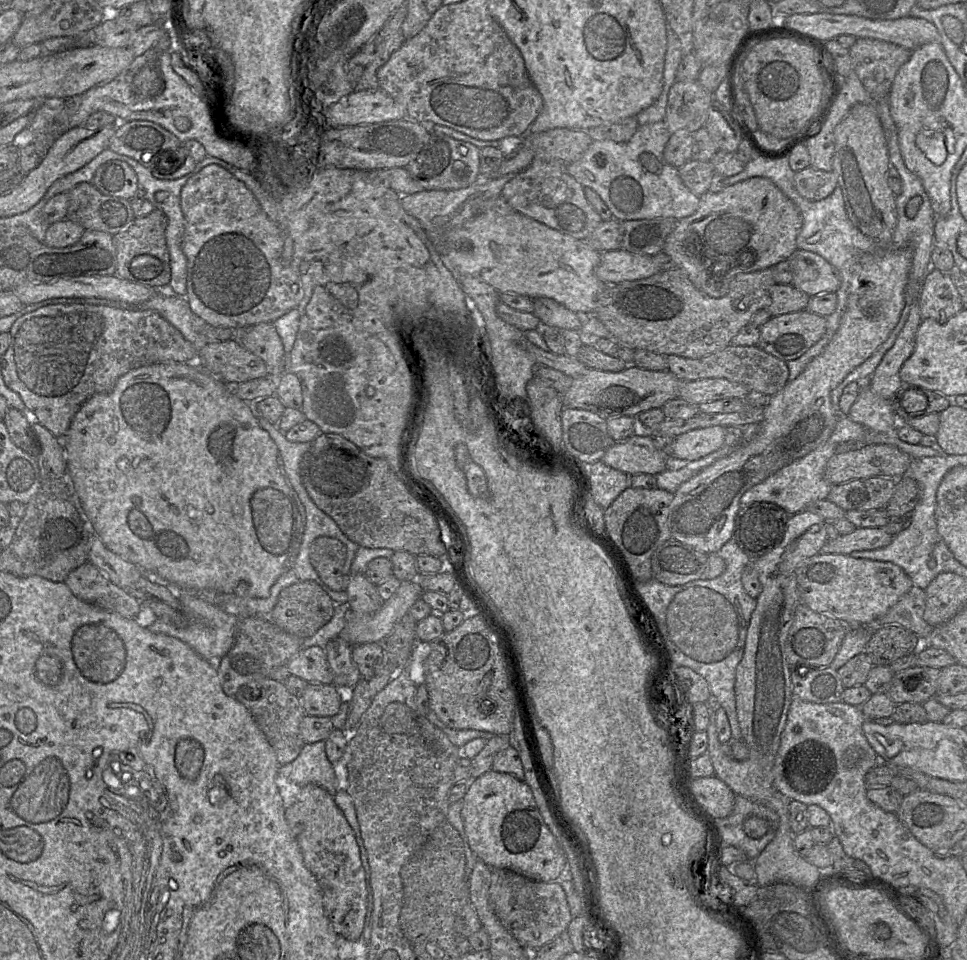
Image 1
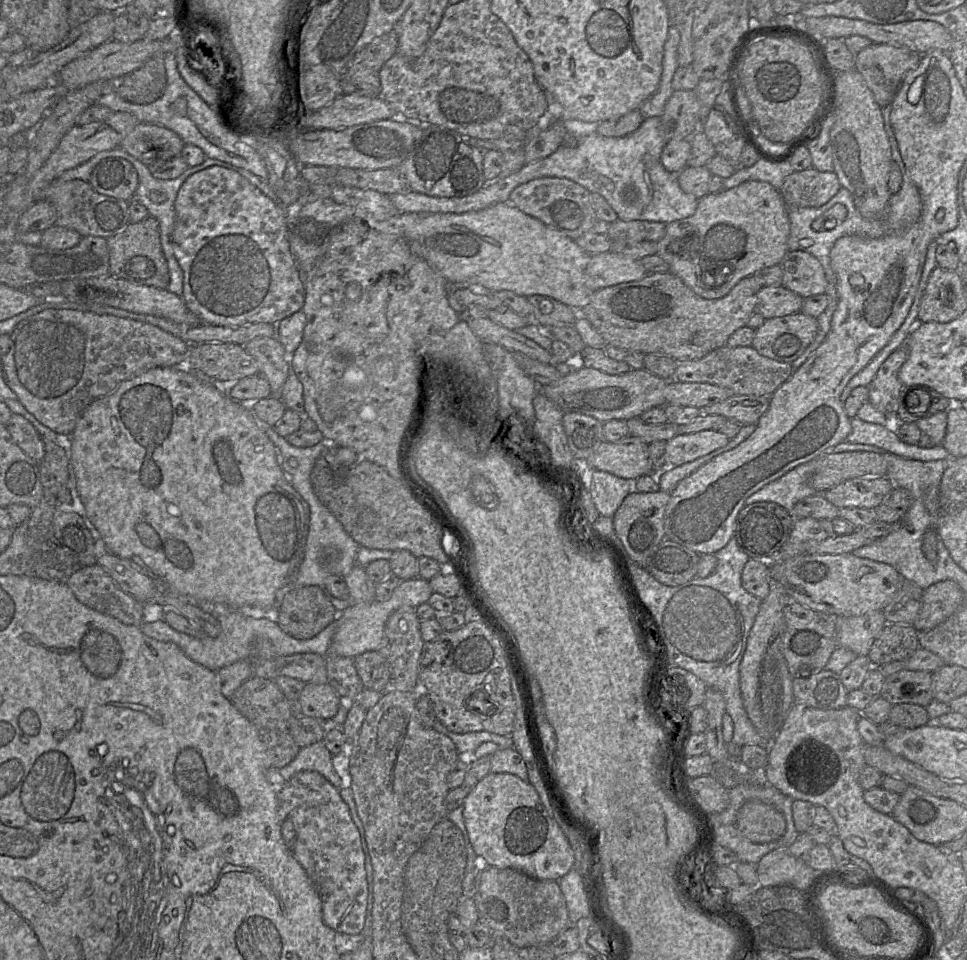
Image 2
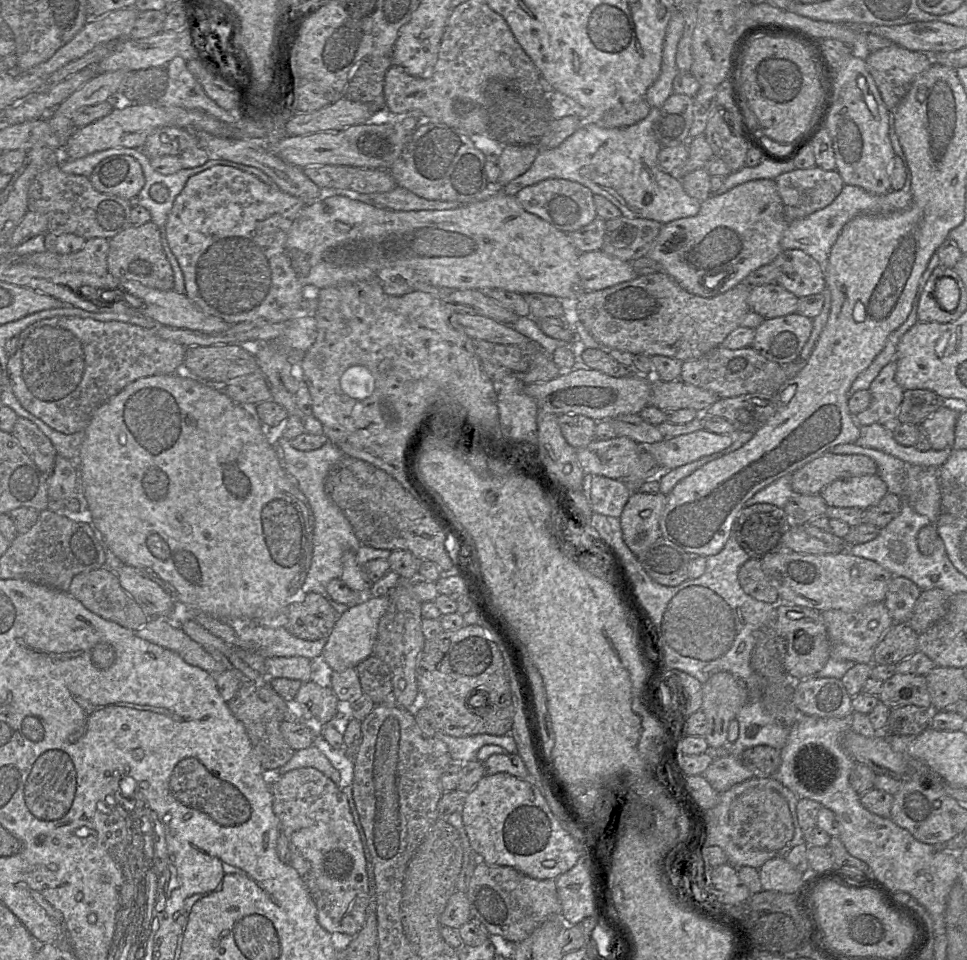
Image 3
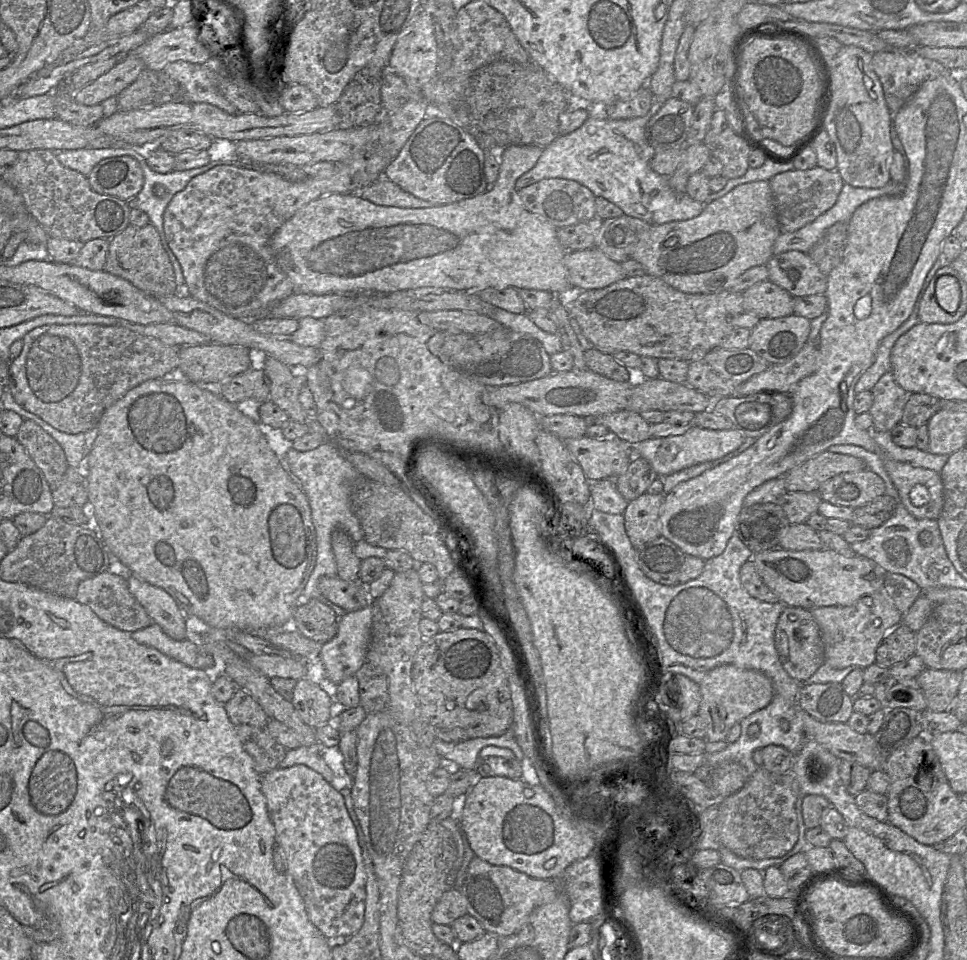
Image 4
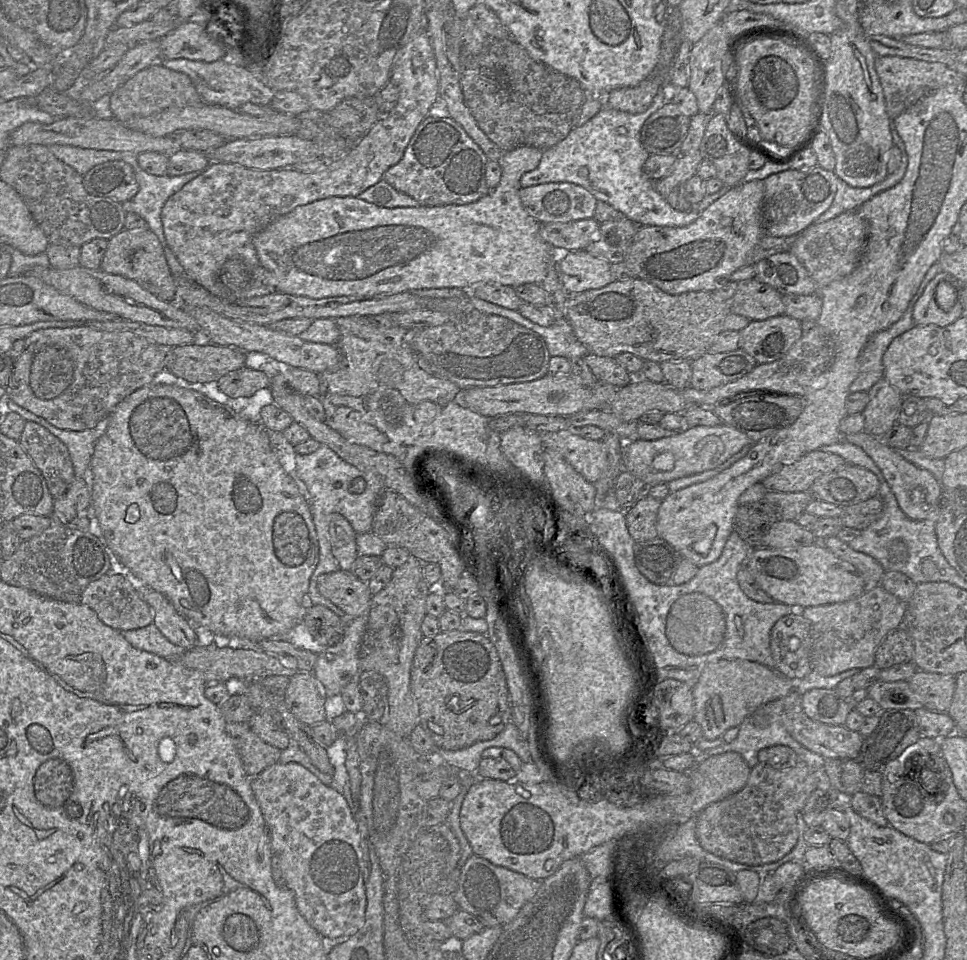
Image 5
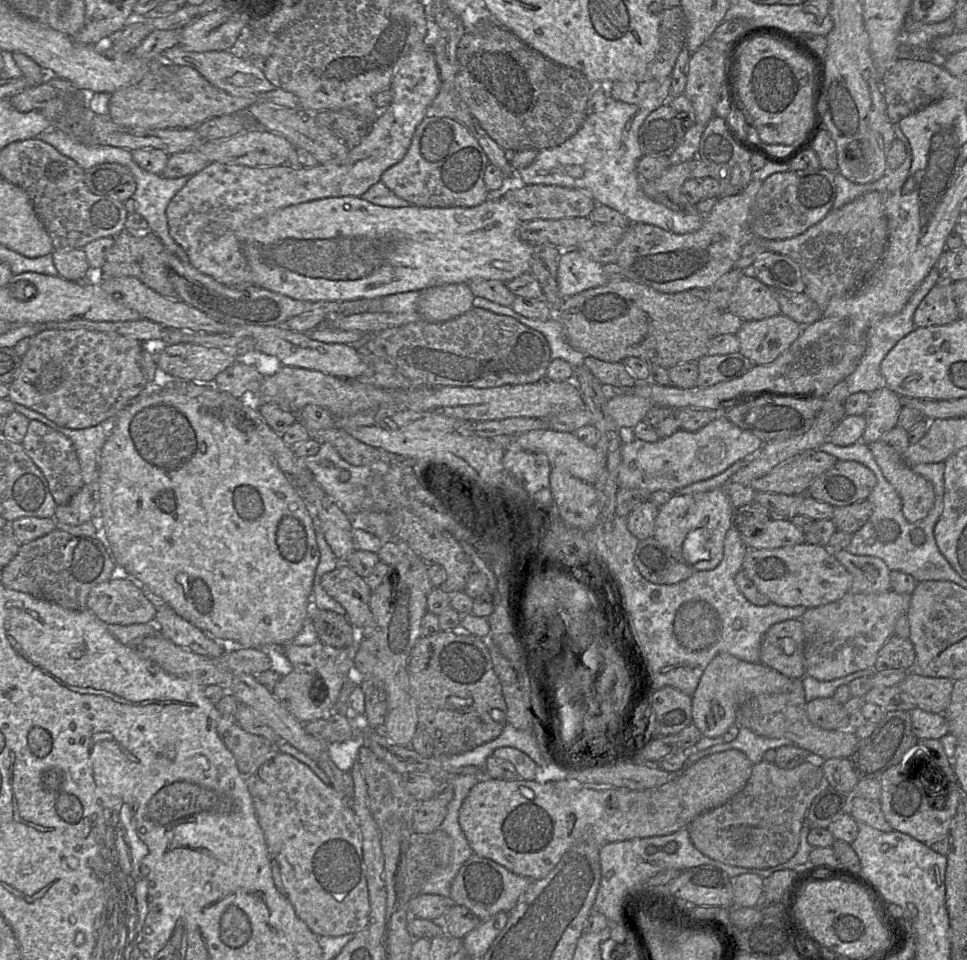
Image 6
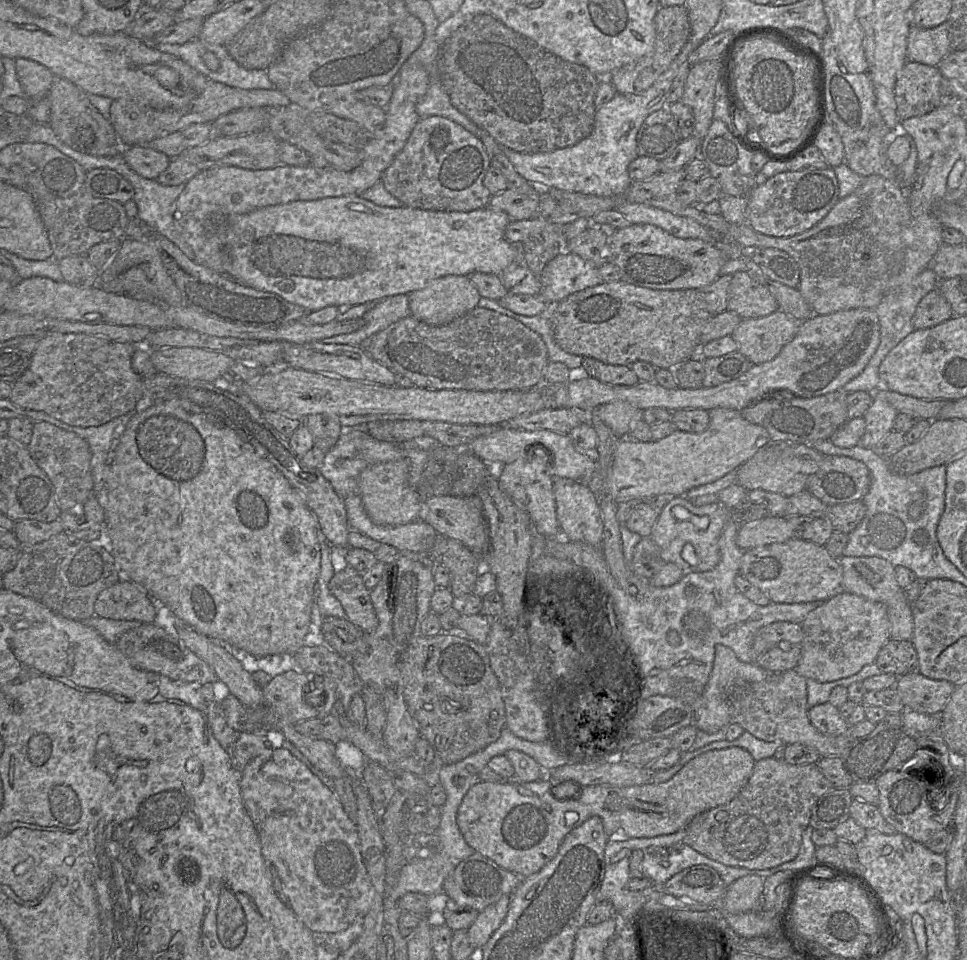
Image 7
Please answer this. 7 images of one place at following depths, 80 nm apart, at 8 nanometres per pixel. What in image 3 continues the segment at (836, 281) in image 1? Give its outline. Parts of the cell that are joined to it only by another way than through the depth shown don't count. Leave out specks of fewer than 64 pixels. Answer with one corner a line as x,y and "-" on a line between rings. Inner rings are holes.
783,250
771,264
778,271
777,283
798,298
821,294
827,287
819,263
802,250

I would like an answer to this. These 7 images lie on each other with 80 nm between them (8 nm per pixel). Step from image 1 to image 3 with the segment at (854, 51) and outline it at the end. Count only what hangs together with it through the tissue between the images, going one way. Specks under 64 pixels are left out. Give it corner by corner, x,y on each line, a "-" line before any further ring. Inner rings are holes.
891,45
865,58
888,111
895,109
909,92
914,79
933,64
931,55

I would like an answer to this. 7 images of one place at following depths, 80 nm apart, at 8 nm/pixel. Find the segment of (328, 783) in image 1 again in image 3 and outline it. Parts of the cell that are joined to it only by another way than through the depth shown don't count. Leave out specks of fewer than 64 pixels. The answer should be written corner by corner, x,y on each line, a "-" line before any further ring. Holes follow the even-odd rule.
314,744
295,751
291,759
278,768
278,775
283,775
291,770
312,767
331,779
337,786
340,782
339,772
332,766
327,757

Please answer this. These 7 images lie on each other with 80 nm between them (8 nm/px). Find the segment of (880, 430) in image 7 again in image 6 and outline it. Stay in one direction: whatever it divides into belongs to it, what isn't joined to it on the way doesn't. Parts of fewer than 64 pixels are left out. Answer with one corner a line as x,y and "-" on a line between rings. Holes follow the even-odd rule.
885,385
871,392
868,407
863,413
866,427
862,442
869,444
881,440
888,431
897,426
901,407
902,397

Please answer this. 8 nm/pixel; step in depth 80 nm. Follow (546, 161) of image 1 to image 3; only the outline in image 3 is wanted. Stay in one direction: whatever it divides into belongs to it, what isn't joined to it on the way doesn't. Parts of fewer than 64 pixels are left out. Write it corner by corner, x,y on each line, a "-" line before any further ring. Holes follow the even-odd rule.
546,179
523,188
515,197
528,213
537,215
560,231
570,233
590,224
598,217
593,195
589,188
578,182
566,179

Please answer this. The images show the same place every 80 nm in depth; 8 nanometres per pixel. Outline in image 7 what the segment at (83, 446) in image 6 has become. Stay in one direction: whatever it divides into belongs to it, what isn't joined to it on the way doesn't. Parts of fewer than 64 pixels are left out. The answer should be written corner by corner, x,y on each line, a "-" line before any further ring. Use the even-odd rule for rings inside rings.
24,410
24,413
32,422
47,422
83,438
88,443
91,453
90,466
94,482
93,494
98,493
105,487
109,465
114,458
114,451
120,434
130,419
124,418
124,415
122,415
100,426
78,427
65,424
44,412

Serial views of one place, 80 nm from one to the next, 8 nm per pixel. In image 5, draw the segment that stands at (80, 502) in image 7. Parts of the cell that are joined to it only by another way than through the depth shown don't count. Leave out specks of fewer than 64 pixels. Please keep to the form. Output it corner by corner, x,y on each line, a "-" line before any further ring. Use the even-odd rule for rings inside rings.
26,421
19,443
44,476
54,499
61,497
75,479
67,447
41,425

